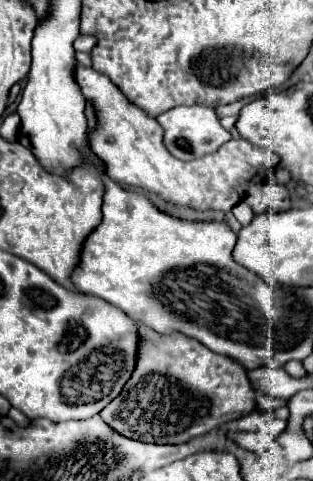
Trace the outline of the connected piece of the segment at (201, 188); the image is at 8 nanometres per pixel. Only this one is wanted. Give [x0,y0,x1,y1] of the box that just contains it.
[73,62,263,212]

